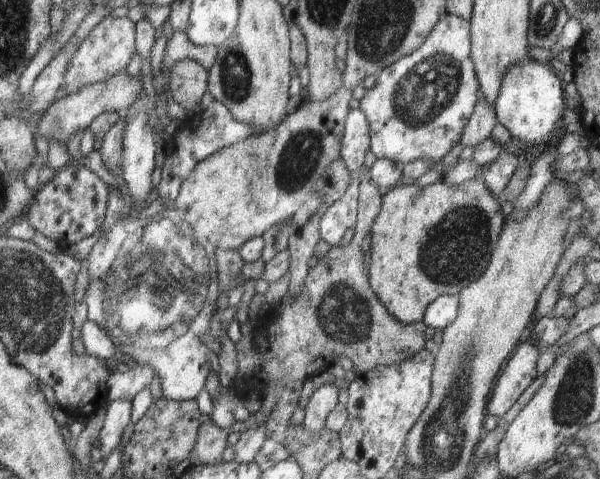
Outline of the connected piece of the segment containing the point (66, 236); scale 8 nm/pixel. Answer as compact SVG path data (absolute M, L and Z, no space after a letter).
M70 160L57 170L53 180L35 190L34 200L24 216L36 233L66 244L90 238L102 227L107 210L107 184L81 162Z

